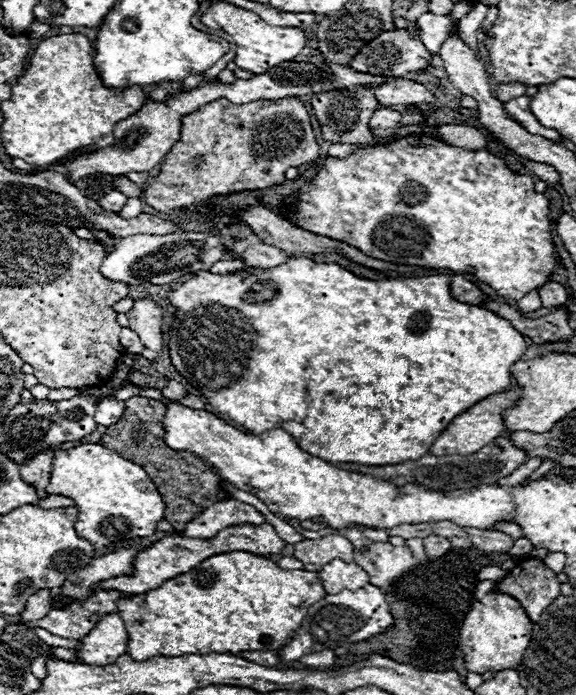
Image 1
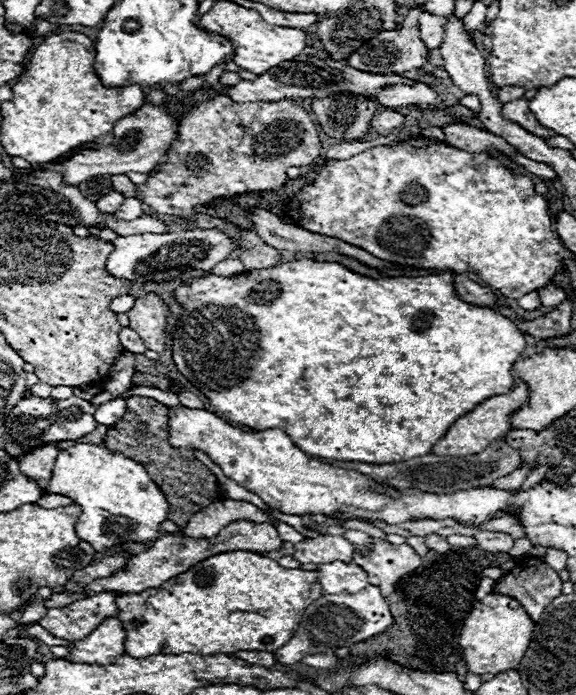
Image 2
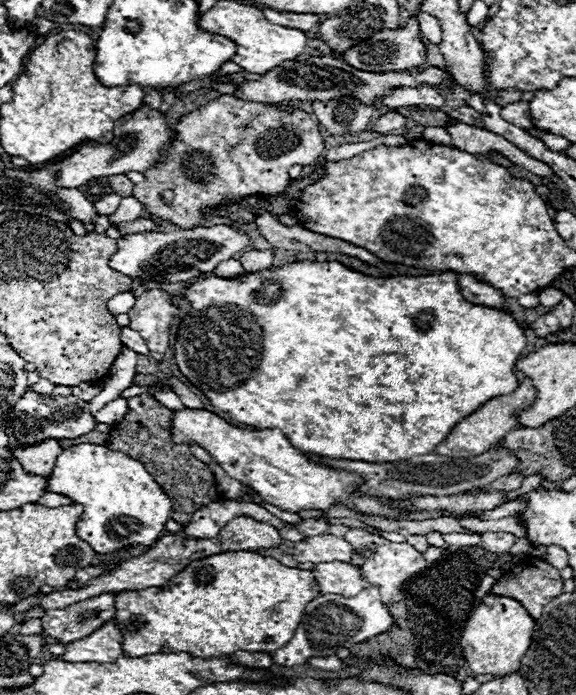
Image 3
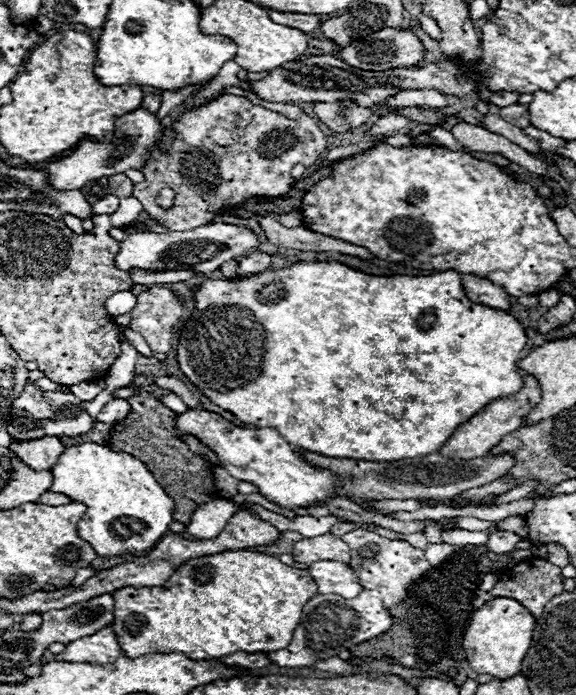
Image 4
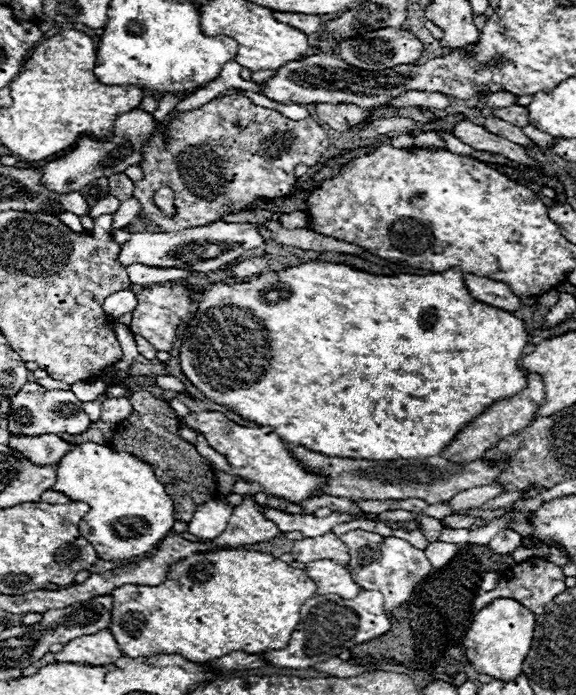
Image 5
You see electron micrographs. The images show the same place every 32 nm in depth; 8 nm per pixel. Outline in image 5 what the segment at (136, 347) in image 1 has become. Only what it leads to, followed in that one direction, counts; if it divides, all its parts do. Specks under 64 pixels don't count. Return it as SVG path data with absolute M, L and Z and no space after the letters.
M136 336L136 346L138 346L138 352L140 352L144 358L148 358L148 360L156 358L156 348L154 348L150 342L146 342L142 336Z

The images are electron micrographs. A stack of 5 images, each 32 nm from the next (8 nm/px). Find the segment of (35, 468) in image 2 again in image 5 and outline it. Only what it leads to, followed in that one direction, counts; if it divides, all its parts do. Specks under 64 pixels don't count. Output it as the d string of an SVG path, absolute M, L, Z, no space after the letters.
M10 434L8 446L22 452L34 464L42 464L42 466L58 462L66 454L66 450L72 450L72 444L60 440L56 434L42 434L36 438L20 438Z

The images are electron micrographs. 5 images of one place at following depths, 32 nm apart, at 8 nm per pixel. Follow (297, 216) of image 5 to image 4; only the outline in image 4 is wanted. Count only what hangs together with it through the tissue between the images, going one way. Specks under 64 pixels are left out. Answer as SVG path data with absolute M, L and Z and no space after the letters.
M293 211L291 213L278 215L277 220L283 226L288 228L305 226L304 217L300 211Z

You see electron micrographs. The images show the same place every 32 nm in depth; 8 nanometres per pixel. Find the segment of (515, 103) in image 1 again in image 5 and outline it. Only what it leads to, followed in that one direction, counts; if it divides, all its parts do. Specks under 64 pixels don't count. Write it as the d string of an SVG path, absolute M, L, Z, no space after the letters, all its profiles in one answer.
M508 106L508 108L498 108L498 110L491 110L483 108L481 110L482 116L488 118L488 116L496 116L500 120L506 120L508 124L514 124L514 126L526 126L528 124L528 110L526 106Z

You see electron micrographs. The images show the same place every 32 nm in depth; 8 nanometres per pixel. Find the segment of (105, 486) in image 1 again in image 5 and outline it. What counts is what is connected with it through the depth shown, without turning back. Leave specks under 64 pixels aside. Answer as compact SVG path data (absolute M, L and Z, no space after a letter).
M94 442L76 446L60 460L52 490L66 494L70 500L80 500L90 506L90 512L80 522L80 534L88 542L92 542L102 560L128 560L136 556L146 556L158 546L158 542L162 542L168 536L174 524L172 498L166 494L164 484L156 480L152 466L148 462L138 460L132 454L116 452L108 446L98 446Z

